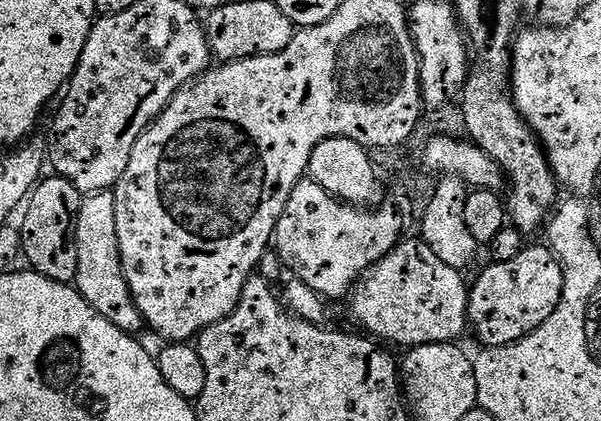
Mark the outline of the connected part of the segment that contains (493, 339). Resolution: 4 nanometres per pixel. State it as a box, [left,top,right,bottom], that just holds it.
[468,244,563,347]

